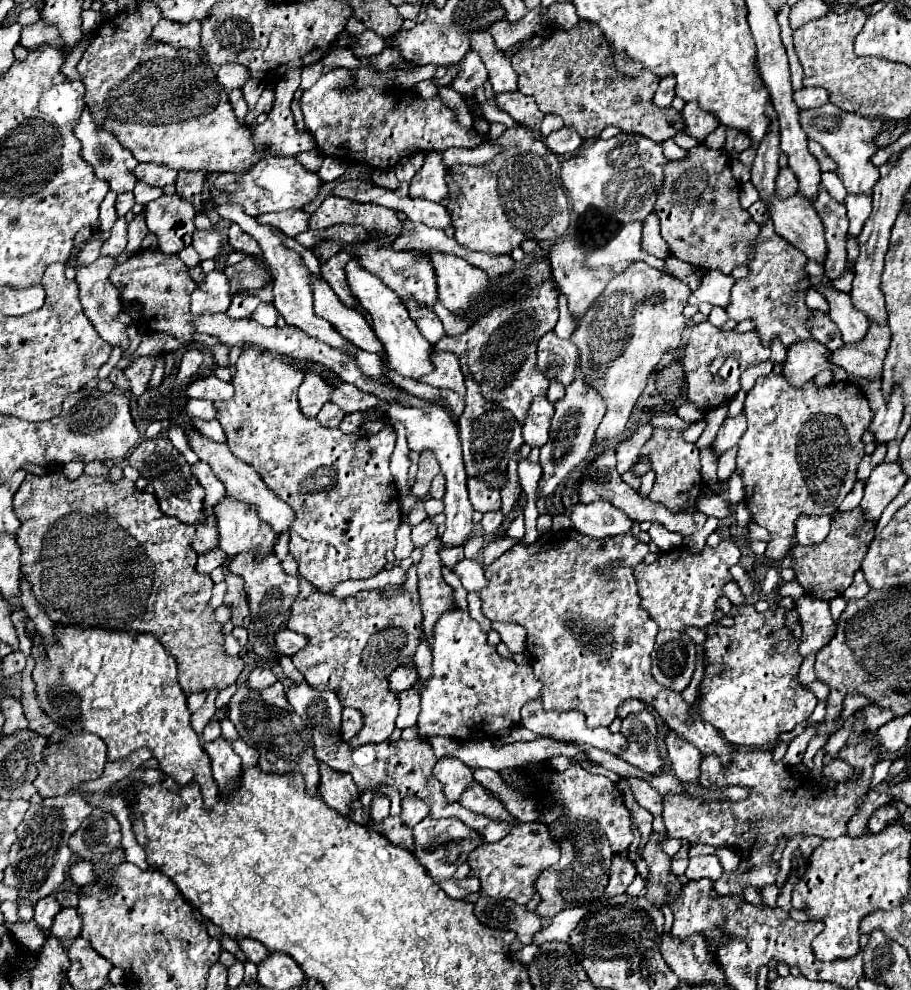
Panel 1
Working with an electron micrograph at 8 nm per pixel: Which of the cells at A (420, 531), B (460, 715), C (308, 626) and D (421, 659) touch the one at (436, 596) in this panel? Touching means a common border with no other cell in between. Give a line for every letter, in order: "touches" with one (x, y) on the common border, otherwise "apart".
A: touches (429, 540)
B: touches (436, 620)
C: touches (422, 617)
D: touches (425, 635)

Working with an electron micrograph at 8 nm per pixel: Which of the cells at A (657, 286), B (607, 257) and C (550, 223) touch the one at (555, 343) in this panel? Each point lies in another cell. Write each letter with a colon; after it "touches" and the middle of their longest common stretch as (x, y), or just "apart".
A: touches (577, 351)
B: apart
C: apart

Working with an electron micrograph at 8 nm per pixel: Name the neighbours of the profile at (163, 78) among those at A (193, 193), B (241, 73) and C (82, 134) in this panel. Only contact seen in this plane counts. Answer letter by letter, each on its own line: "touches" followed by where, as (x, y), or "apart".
A: touches (194, 170)
B: touches (218, 80)
C: touches (112, 134)

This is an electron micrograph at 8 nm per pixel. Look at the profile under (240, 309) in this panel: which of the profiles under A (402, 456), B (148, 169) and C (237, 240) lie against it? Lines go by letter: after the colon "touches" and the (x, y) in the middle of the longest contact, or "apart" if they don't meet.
A: apart
B: apart
C: apart

